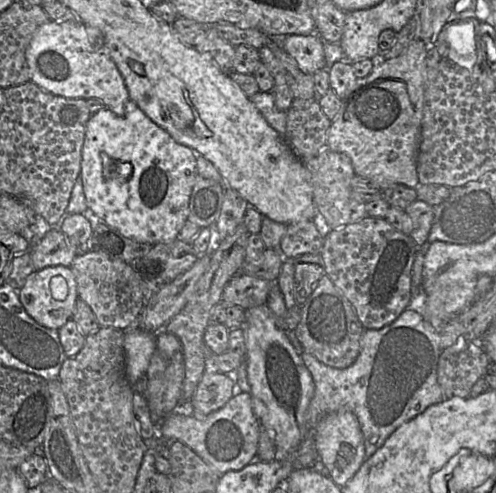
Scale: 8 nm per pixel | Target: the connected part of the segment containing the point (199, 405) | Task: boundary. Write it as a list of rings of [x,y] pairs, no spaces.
[[[206,370],[189,401],[191,413],[195,417],[206,417],[240,392],[237,382],[227,374]]]

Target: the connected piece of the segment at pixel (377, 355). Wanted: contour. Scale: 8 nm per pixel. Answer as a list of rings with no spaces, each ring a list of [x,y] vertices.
[[[407,308],[389,325],[381,329],[365,329],[360,339],[359,355],[347,368],[328,366],[310,353],[304,353],[301,358],[314,382],[314,395],[307,413],[309,428],[314,433],[319,421],[329,413],[352,412],[358,419],[365,439],[365,460],[370,458],[399,426],[423,413],[429,406],[445,399],[437,374],[442,352],[439,329],[428,322],[421,311]]]

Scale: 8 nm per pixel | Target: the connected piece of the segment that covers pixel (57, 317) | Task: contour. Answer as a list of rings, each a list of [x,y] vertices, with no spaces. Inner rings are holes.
[[[61,265],[45,267],[27,277],[18,295],[30,317],[46,328],[58,330],[72,319],[78,299],[76,279],[70,267]]]

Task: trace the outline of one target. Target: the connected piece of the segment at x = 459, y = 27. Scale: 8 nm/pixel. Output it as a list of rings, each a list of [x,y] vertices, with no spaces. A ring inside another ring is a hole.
[[[474,18],[449,24],[445,30],[445,40],[449,48],[462,57],[468,57],[477,51],[479,21]]]

